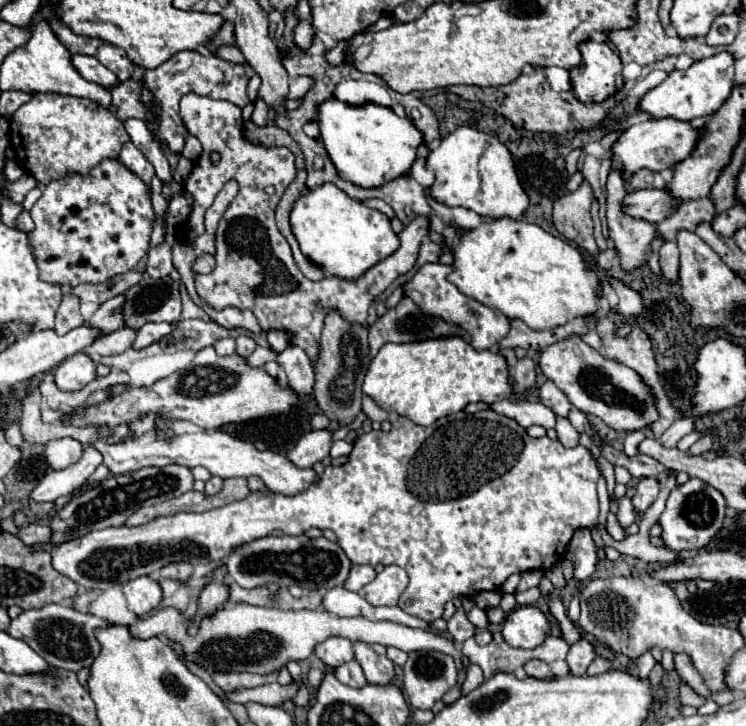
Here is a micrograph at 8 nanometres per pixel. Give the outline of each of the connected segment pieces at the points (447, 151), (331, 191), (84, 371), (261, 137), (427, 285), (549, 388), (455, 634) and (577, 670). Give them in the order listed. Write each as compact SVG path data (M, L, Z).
M462 125L462 127L456 127L454 131L450 131L446 137L442 137L440 145L428 153L426 167L434 173L434 183L428 187L428 193L432 199L436 199L442 205L466 207L466 209L472 209L478 215L490 217L490 219L500 219L500 217L520 219L528 207L528 195L520 187L510 151L496 137L486 135L478 129Z
M324 183L298 197L290 211L290 227L300 243L302 253L324 269L326 275L340 279L358 279L378 261L392 255L398 247L398 235L390 227L390 219L348 197L334 183Z
M84 353L68 357L58 365L54 373L54 383L60 391L80 391L94 379L96 379L96 365Z
M244 121L244 133L246 133L246 137L252 143L260 143L260 145L284 145L284 147L288 147L296 155L296 167L304 169L304 157L302 157L302 151L298 147L298 143L284 129L278 129L274 125L258 127L252 121Z
M426 263L416 275L412 281L408 281L404 285L404 291L406 291L406 297L412 297L416 301L416 305L420 305L420 309L424 309L424 313L428 315L436 315L436 317L442 317L444 321L448 323L454 323L454 325L460 325L462 329L470 329L470 345L476 349L476 351L484 351L484 349L494 349L508 333L508 317L502 315L500 311L494 311L470 297L464 297L446 277L448 273L452 271L450 265L440 265L440 263Z
M546 381L542 387L540 387L540 401L552 409L558 417L568 417L568 411L570 411L570 401L568 397L552 383L552 381Z
M458 609L458 611L454 613L454 617L448 621L448 633L452 635L452 639L454 639L456 643L464 643L466 639L474 637L476 629L472 629L472 623L466 619L464 609Z
M576 641L572 647L570 647L570 653L566 657L566 663L570 667L570 673L572 675L584 675L586 673L586 667L594 661L596 653L594 653L594 647L592 643L588 641Z

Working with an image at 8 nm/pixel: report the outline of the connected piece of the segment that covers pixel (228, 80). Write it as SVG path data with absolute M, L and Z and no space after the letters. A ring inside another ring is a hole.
M180 51L180 53L172 55L166 63L162 63L158 69L146 71L142 81L144 81L146 89L154 95L150 111L152 111L154 119L158 121L158 135L164 141L164 145L172 153L180 153L184 147L186 127L180 121L178 103L186 93L204 95L210 99L226 99L238 107L244 107L250 103L250 99L246 95L246 87L248 87L248 81L254 73L256 71L246 61L244 63L230 63L230 61L224 61L216 55L200 55L198 51Z

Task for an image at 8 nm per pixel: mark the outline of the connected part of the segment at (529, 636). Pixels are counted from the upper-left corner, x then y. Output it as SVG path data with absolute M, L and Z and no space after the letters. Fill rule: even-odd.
M516 607L504 621L502 635L510 647L534 649L550 631L546 615L536 607Z

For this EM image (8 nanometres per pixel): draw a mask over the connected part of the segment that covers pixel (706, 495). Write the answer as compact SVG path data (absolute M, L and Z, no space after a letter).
M690 479L682 487L672 489L666 501L666 509L660 517L660 527L662 527L660 539L664 541L664 547L674 553L704 549L724 523L724 507L726 501L722 493L718 489L712 489L710 485L704 485L704 481L700 479Z

